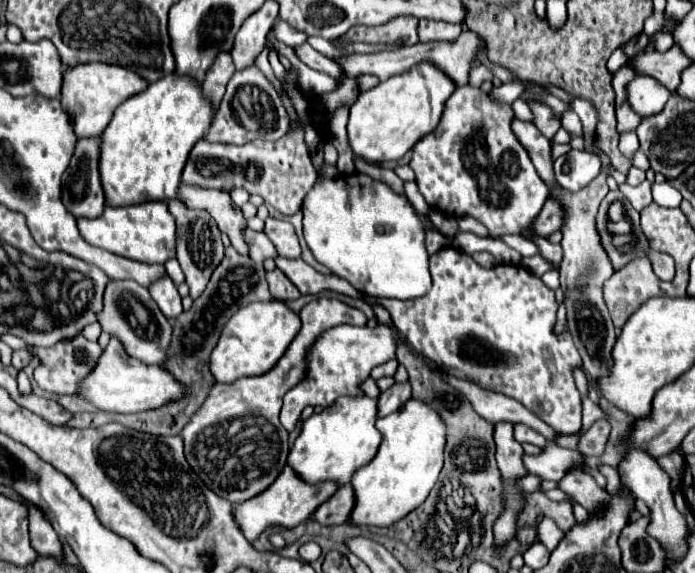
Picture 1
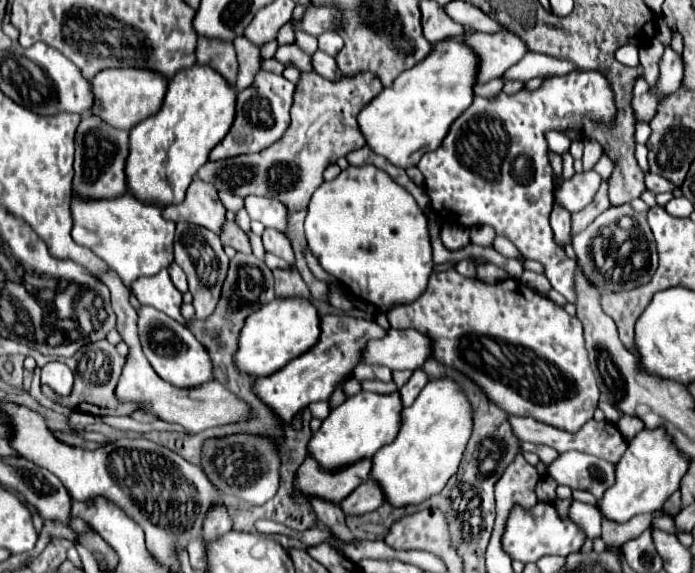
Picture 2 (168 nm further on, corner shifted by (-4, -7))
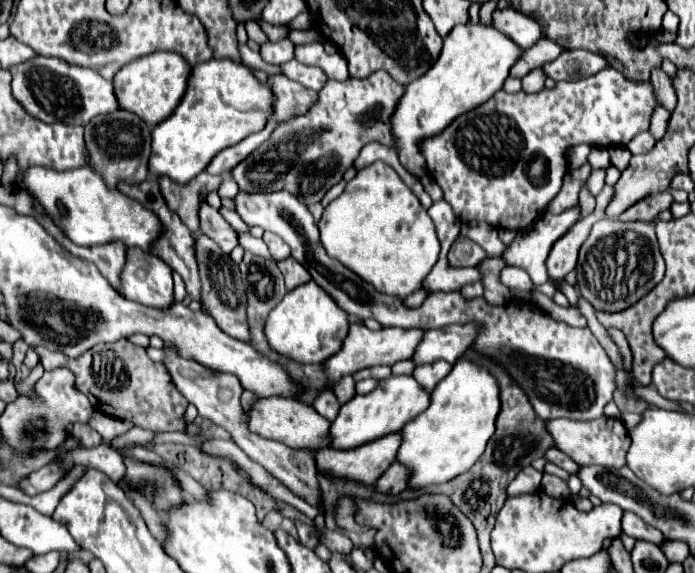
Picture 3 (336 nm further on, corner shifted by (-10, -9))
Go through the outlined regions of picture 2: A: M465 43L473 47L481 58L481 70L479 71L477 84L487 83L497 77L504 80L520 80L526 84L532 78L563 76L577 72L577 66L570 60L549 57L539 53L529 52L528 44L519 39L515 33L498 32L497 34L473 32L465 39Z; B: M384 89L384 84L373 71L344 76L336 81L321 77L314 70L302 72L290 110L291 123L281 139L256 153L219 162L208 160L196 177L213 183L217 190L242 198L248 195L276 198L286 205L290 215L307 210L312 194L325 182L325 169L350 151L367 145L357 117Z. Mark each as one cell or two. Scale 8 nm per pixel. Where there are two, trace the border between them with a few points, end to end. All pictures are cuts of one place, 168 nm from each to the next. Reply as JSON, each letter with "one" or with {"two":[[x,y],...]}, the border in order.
{"A":{"two":[[528,51],[515,63],[503,77]]},"B":"one"}

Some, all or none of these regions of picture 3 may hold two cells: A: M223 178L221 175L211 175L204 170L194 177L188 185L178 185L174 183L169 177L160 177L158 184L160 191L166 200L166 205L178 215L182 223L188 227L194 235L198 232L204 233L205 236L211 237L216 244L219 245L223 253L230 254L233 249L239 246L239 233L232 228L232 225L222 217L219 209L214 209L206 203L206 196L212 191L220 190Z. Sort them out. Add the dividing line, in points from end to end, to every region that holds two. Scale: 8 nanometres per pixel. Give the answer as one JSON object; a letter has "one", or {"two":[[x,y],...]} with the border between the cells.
{"A":{"two":[[205,202],[203,201],[200,204],[197,211],[200,231]]}}

